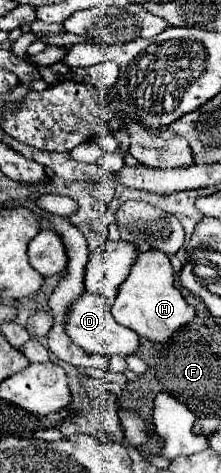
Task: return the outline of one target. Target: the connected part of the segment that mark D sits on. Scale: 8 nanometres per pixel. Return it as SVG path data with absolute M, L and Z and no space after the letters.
M83 292L77 300L73 300L73 304L69 306L69 310L65 314L65 330L67 330L69 338L89 354L127 356L127 354L133 354L139 346L139 336L133 330L115 322L115 318L111 314L111 302L101 298L99 294L95 296L95 294Z

